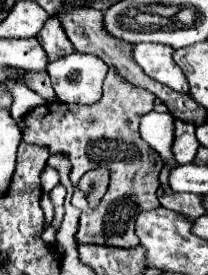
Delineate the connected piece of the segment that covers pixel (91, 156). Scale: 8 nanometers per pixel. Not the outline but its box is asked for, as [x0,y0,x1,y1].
[22,72,162,248]

